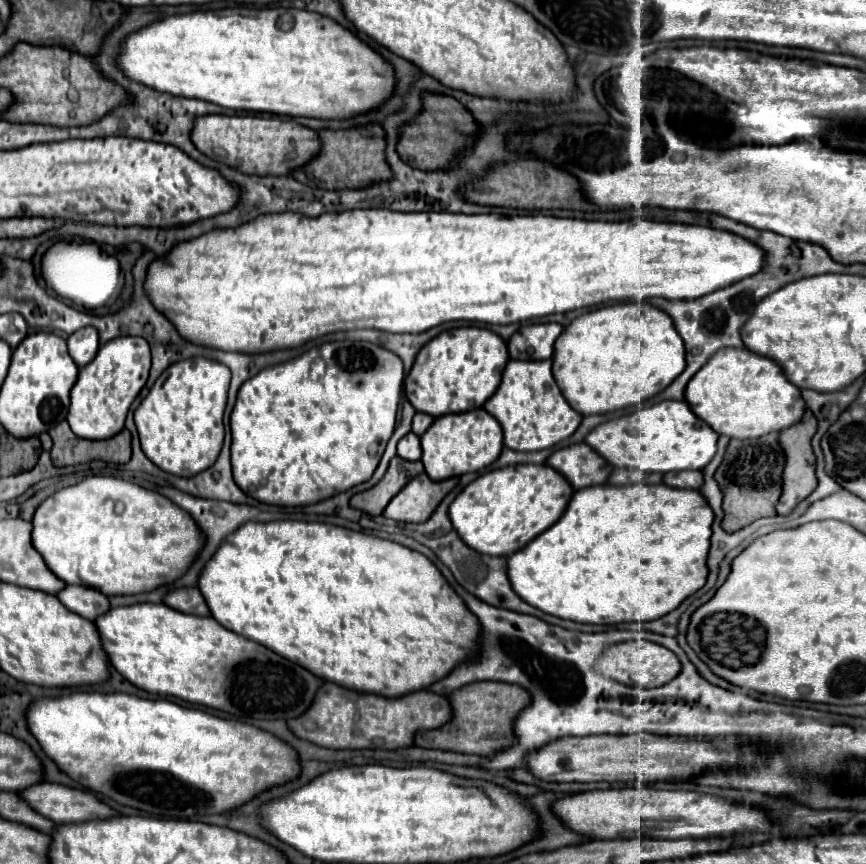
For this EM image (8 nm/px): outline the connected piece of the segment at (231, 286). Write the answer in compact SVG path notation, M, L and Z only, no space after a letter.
M344 210L326 212L316 218L298 212L274 212L268 216L258 216L240 228L216 228L216 232L206 232L204 236L174 244L170 252L162 258L150 262L146 270L144 290L152 306L164 314L174 328L184 336L184 340L244 354L264 354L272 350L298 348L308 340L332 334L348 332L358 328L374 328L384 332L424 332L442 322L470 320L482 324L512 324L526 322L532 318L570 312L576 308L596 306L608 300L648 300L648 298L668 298L668 300L694 300L708 292L730 286L742 278L754 276L764 266L764 252L746 238L732 232L714 230L708 226L688 226L678 222L654 222L646 218L634 218L626 222L596 222L596 220L576 220L576 218L554 218L554 216L500 216L500 214L448 214L448 212L394 212L394 210Z

